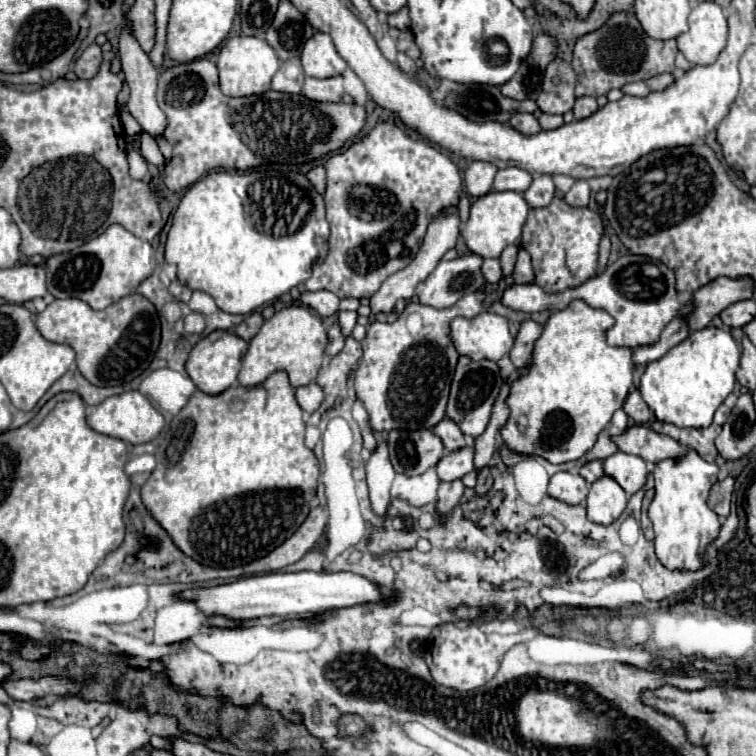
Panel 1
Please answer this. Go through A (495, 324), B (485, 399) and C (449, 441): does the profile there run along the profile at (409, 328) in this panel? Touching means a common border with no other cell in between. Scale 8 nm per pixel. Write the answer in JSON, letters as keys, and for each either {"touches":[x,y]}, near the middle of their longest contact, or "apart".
{"A":{"touches":[449,329]},"B":{"touches":[450,386]},"C":{"touches":[438,423]}}

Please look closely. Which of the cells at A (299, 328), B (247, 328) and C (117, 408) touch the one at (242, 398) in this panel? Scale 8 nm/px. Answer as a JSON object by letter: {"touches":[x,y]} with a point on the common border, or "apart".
{"A":{"touches":[266,379]},"B":"apart","C":{"touches":[162,430]}}

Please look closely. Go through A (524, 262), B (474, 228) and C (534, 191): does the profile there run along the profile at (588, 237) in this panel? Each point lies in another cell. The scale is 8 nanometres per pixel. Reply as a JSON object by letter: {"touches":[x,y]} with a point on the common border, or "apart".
{"A":{"touches":[530,259]},"B":{"touches":[522,226]},"C":{"touches":[545,205]}}

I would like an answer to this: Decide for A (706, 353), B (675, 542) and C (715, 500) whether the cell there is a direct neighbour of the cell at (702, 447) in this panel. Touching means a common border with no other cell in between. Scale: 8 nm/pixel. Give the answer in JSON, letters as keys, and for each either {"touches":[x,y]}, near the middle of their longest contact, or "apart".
{"A":{"touches":[691,427]},"B":{"touches":[702,457]},"C":"apart"}

